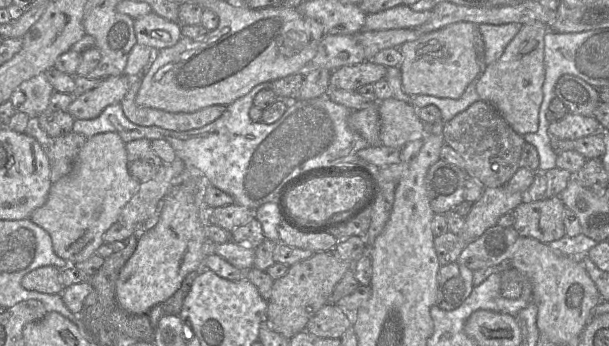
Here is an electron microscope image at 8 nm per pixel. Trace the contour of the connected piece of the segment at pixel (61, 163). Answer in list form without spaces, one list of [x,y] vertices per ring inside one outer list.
[[[37,117],[29,118],[25,134],[36,139],[43,149],[49,162],[52,184],[71,171],[78,153],[88,139],[74,131],[59,137],[50,137],[40,127]]]

